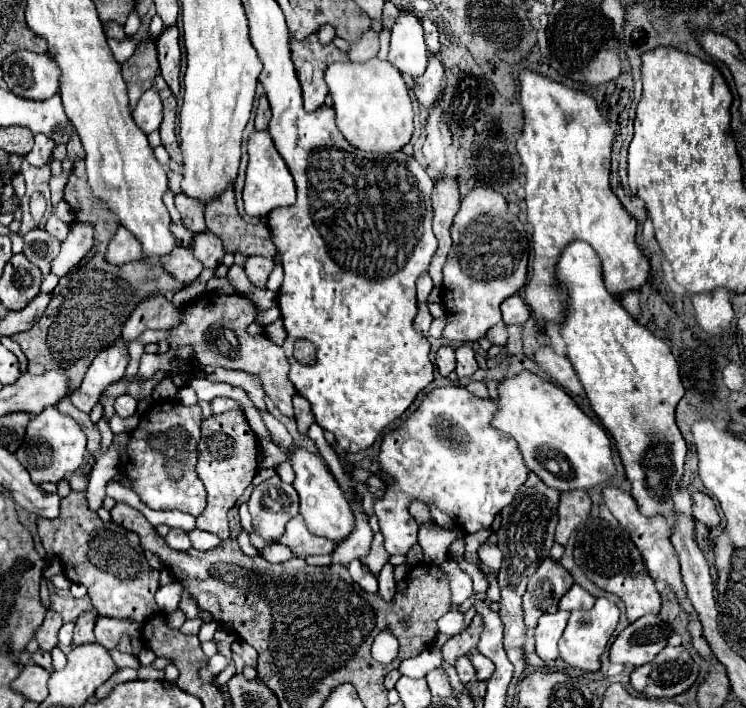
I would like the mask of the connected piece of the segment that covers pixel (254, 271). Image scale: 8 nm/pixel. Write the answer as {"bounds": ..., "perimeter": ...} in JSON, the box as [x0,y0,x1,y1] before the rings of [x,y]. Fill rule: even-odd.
{"bounds":[244,256,274,288],"perimeter":[[[250,256],[250,258],[246,258],[244,268],[246,268],[250,282],[258,288],[264,288],[268,274],[274,270],[274,260],[264,258],[264,256]]]}

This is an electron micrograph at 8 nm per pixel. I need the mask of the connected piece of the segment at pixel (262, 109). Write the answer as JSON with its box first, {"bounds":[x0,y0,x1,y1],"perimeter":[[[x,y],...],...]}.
{"bounds":[256,96,272,130],"perimeter":[[[260,96],[260,104],[258,104],[258,110],[256,110],[256,130],[266,130],[268,128],[268,122],[272,118],[272,112],[270,112],[270,104],[268,104],[268,98],[266,96]]]}

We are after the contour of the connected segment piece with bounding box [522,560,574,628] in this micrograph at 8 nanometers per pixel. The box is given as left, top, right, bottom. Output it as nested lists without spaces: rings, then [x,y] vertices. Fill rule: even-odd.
[[[544,560],[534,576],[528,580],[524,594],[524,624],[536,628],[542,614],[558,610],[558,602],[566,590],[574,584],[572,576],[554,560]]]

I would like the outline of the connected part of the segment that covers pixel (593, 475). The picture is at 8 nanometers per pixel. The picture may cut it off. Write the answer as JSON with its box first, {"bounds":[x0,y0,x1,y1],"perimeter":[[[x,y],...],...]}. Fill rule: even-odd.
{"bounds":[492,372,616,492],"perimeter":[[[522,372],[498,384],[498,406],[492,426],[518,442],[526,468],[538,474],[546,486],[558,492],[588,490],[616,474],[612,442],[606,430],[584,414],[562,388]]]}

